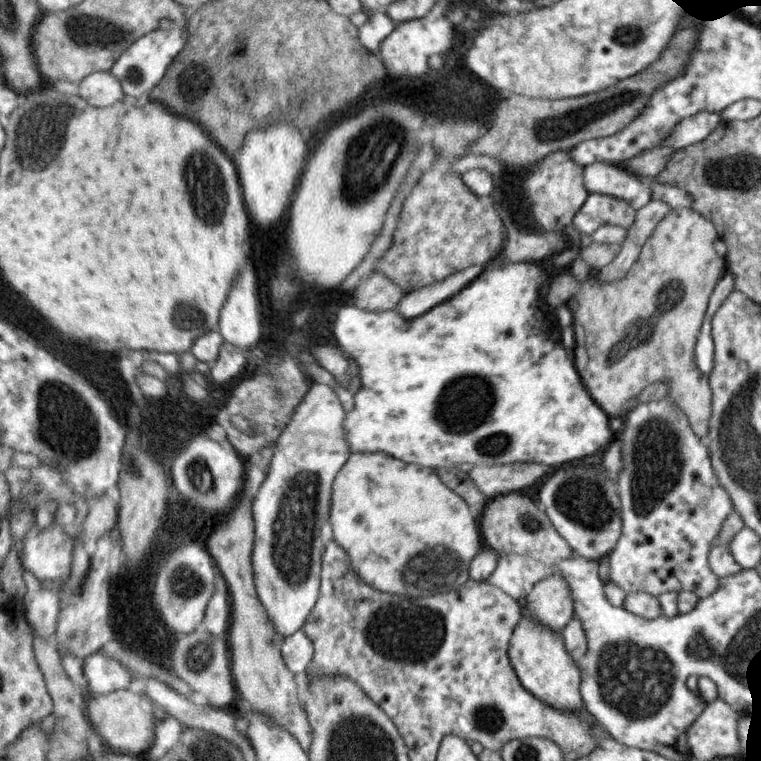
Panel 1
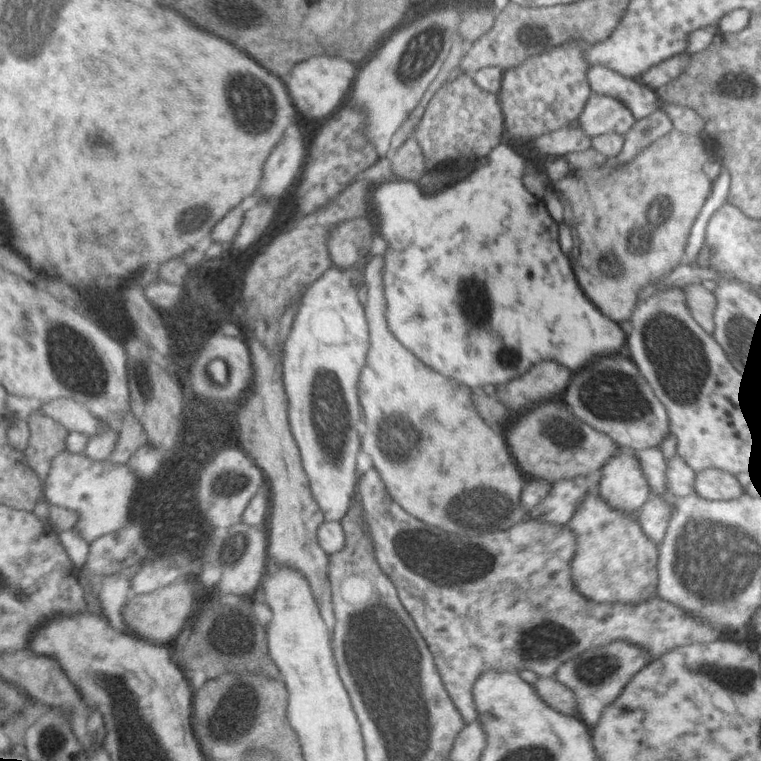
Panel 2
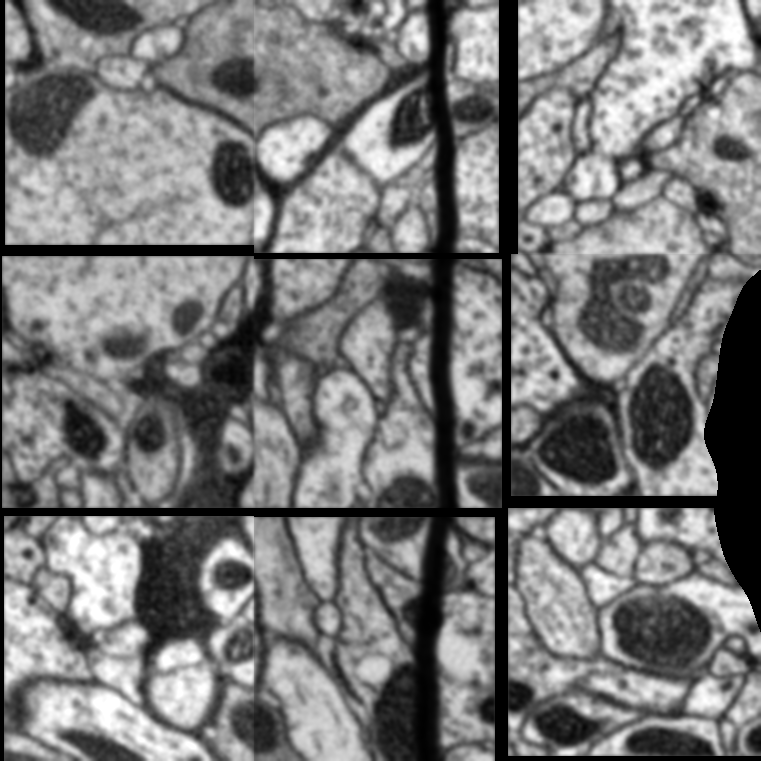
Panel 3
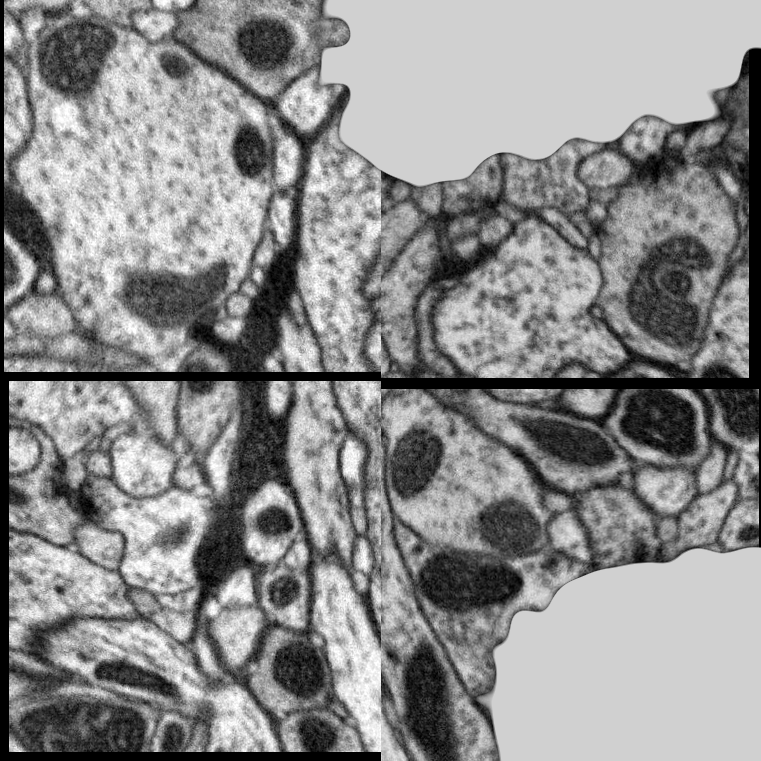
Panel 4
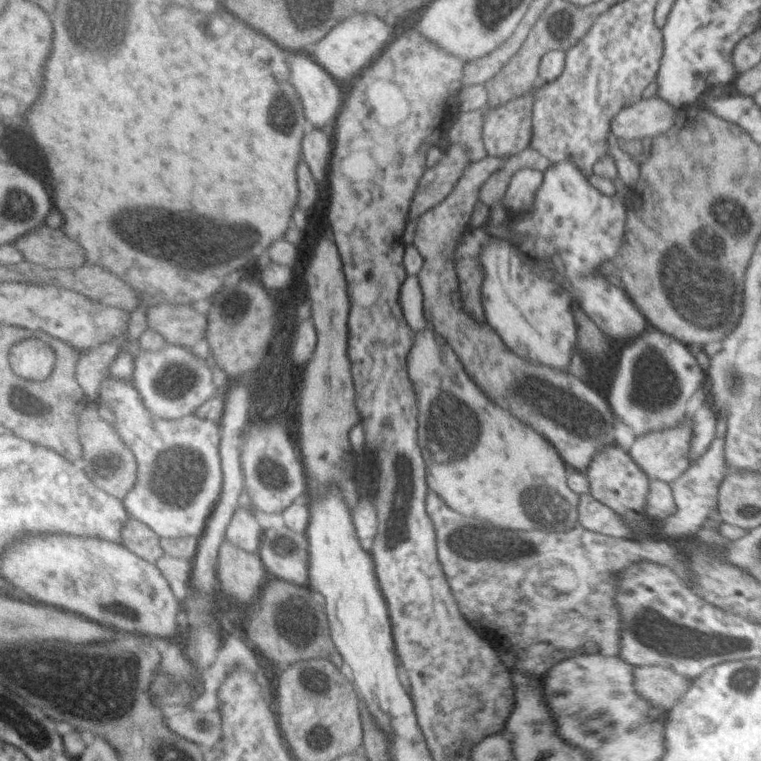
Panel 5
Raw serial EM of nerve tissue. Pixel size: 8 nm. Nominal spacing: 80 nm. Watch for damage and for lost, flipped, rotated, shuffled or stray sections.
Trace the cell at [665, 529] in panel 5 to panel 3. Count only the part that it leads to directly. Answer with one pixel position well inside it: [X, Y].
[617, 554]

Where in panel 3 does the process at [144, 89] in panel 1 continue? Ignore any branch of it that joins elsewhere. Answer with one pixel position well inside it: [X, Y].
[159, 44]

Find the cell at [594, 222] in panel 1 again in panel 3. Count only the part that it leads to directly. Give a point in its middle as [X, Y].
[679, 28]

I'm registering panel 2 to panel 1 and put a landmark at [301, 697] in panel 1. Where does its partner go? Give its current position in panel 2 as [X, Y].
[333, 586]

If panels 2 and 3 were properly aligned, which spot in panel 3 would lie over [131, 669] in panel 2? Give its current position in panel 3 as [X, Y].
[163, 760]

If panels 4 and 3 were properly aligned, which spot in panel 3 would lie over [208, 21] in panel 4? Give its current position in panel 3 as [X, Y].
[200, 62]

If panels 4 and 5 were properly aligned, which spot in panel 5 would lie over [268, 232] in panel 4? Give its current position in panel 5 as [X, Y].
[309, 185]

